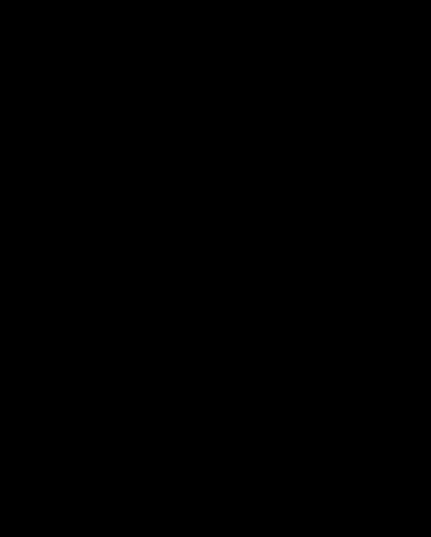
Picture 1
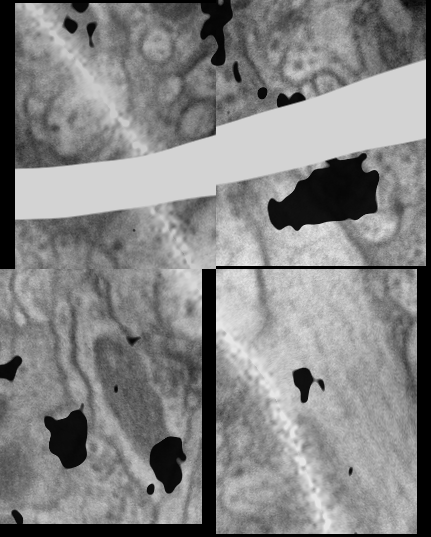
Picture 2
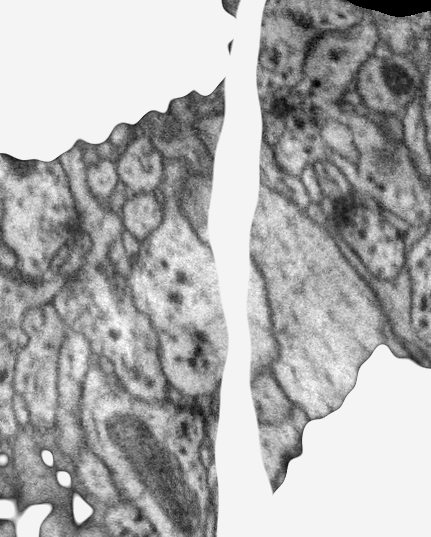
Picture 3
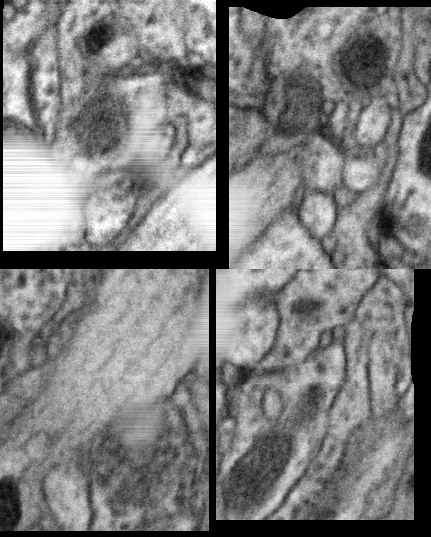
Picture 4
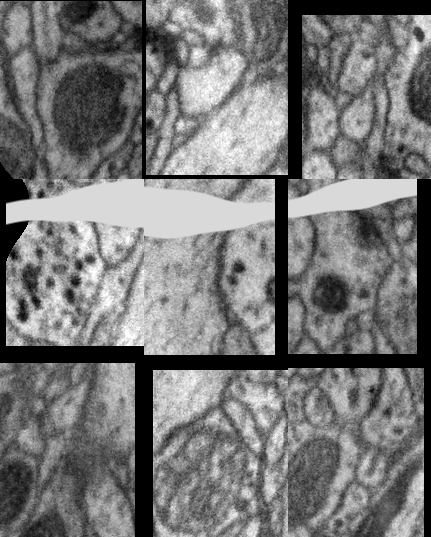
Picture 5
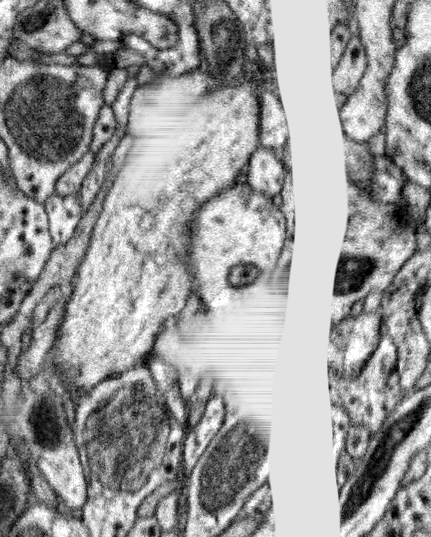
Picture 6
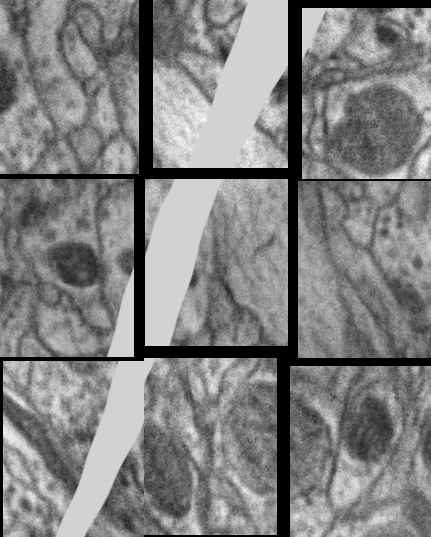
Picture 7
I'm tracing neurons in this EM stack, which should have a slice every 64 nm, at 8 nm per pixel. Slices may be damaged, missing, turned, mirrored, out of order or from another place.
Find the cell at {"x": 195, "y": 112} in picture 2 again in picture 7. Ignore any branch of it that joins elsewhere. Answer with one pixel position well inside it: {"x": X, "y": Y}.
{"x": 117, "y": 161}

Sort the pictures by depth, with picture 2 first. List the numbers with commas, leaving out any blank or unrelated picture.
2, 3, 4, 5, 6, 7

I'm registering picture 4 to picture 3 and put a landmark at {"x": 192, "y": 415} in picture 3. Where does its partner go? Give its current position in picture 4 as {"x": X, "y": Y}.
{"x": 243, "y": 384}

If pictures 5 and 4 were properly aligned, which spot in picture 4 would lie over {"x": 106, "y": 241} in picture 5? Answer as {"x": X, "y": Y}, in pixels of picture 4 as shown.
{"x": 94, "y": 227}

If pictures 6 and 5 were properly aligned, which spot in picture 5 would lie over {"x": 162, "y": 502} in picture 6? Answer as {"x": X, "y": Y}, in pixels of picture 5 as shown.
{"x": 249, "y": 531}

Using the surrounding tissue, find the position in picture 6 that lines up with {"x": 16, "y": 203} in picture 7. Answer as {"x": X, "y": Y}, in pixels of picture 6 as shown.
{"x": 426, "y": 211}

